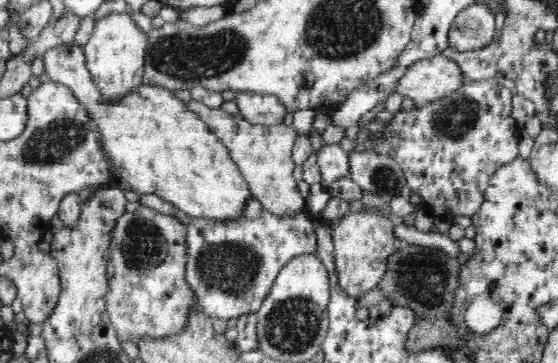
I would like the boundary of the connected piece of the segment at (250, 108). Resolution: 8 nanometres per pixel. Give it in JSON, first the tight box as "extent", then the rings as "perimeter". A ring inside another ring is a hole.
{"extent":[234,91,290,126],"perimeter":[[[239,91],[235,93],[234,101],[239,107],[239,114],[252,125],[270,126],[287,123],[287,121],[289,121],[290,114],[287,107],[282,103],[279,97],[275,95]]]}

